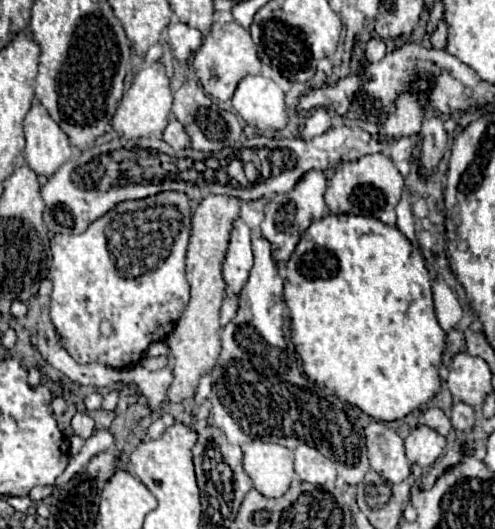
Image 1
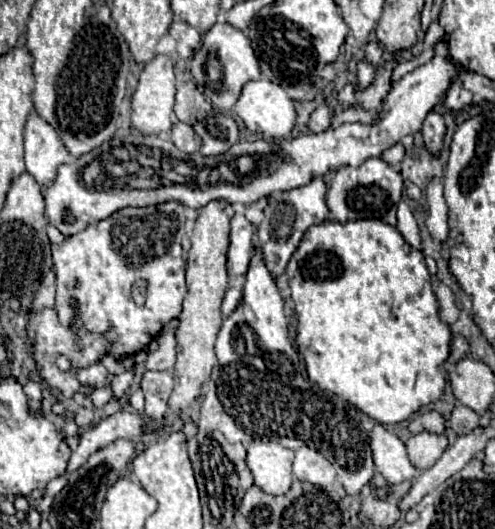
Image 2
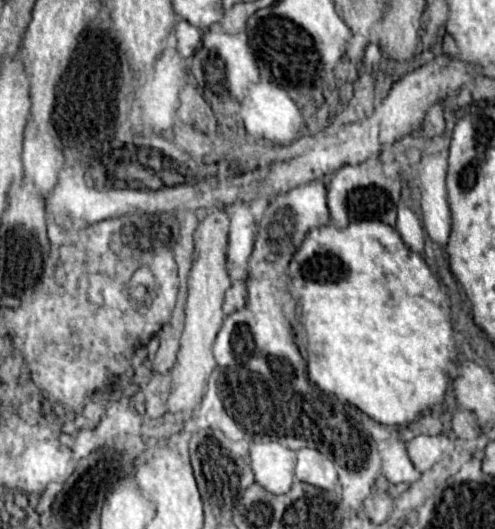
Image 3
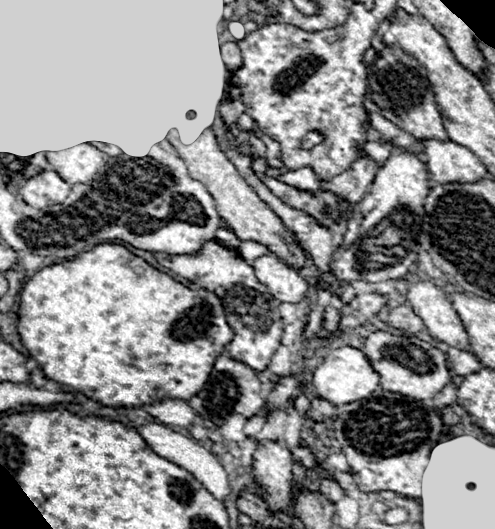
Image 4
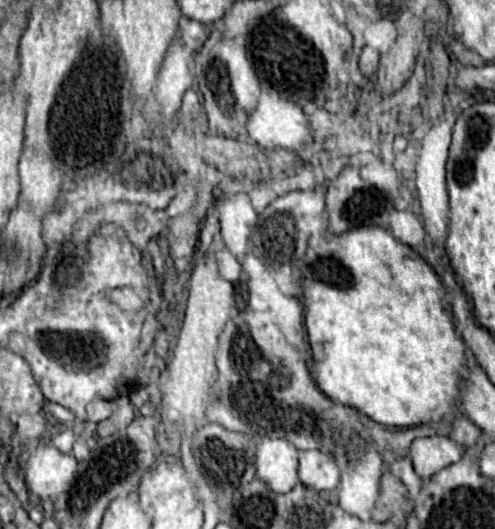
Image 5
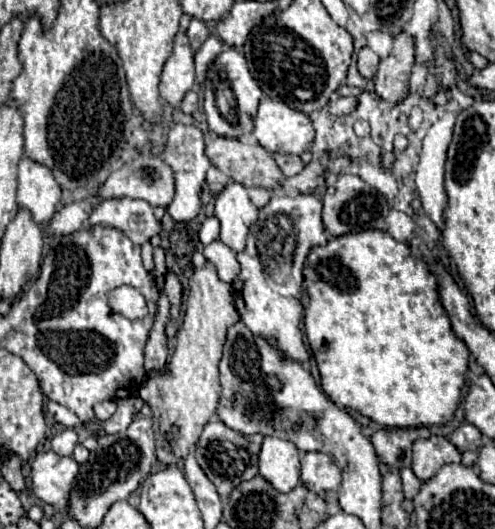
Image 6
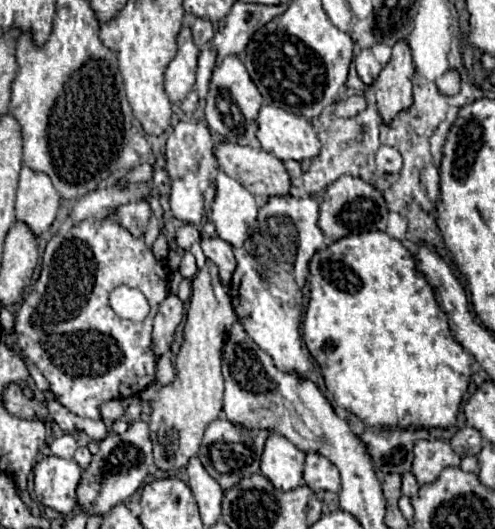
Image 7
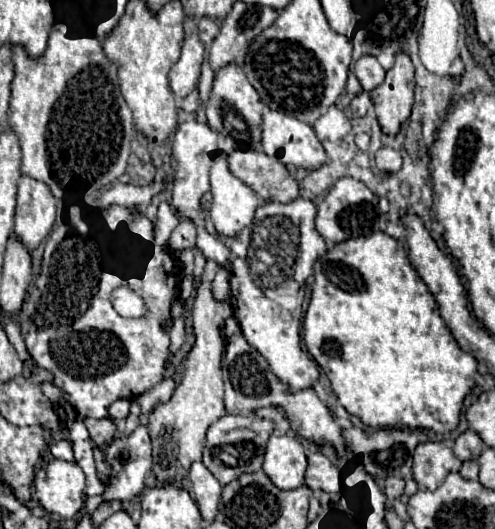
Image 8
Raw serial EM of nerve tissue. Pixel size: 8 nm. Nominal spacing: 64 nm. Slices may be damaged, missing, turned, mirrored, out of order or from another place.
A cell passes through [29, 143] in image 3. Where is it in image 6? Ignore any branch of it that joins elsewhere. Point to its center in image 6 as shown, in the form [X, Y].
[40, 192]

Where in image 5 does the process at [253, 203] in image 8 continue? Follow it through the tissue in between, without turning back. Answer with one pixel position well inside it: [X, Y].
[238, 219]

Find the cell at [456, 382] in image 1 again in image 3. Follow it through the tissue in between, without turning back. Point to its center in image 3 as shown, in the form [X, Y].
[477, 389]

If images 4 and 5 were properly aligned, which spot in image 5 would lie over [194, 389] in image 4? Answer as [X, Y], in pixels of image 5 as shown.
[378, 228]

